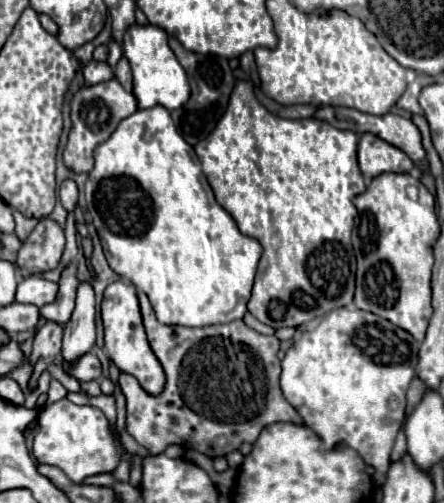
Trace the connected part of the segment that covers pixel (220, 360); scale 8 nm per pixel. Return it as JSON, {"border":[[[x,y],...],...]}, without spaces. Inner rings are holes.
{"border":[[[139,291],[141,313],[151,313],[151,347],[157,359],[161,361],[167,383],[161,395],[147,395],[141,385],[127,373],[121,373],[121,389],[127,399],[127,431],[133,439],[143,445],[151,455],[159,455],[167,445],[181,445],[185,449],[195,449],[205,453],[207,457],[225,457],[227,453],[239,449],[241,443],[255,443],[257,435],[263,427],[279,421],[301,425],[301,415],[287,403],[279,387],[281,365],[277,359],[279,341],[273,335],[261,335],[249,329],[243,321],[231,321],[225,325],[209,325],[209,327],[179,327],[179,325],[163,325],[155,319],[155,311],[143,291]]]}

